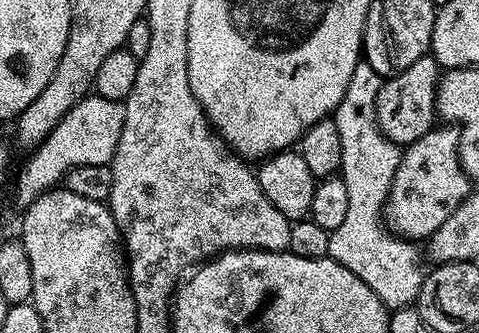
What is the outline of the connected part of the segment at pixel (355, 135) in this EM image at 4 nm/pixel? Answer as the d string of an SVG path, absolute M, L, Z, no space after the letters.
M361 61L346 85L346 97L337 105L334 118L342 140L342 161L339 176L346 185L350 205L346 218L338 229L330 233L328 258L338 261L358 281L366 281L385 307L411 307L415 304L424 284L426 267L420 264L420 251L415 242L409 241L386 226L386 204L394 177L402 158L401 144L390 141L376 120L376 102L382 78L368 61Z

